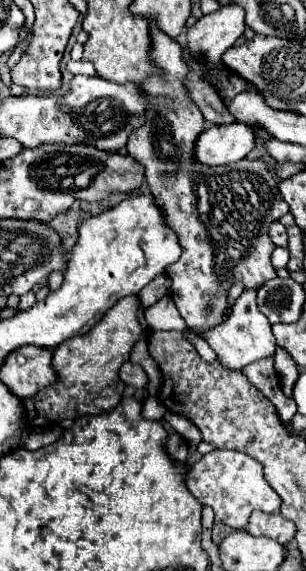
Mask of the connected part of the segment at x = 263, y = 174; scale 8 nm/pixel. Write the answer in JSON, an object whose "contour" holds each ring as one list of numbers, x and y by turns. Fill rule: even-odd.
{"contour":[[150,24,152,32,152,58,162,68,162,76,152,76,146,82,140,84,144,94,148,96,148,120,146,124,132,132,132,138,128,140,128,154,144,164,146,168,146,180,150,184,150,192,156,196,160,208,164,208,168,224,180,234,180,244,184,248,178,262,168,266,168,276,172,280,172,300,176,308,180,310,180,316,184,318,186,326,194,330,196,334,204,334,206,330,216,328,226,318,228,310,228,292,234,286,234,282,244,284,246,290,258,290,276,276,276,270,272,270,270,254,274,250,274,242,268,236,268,228,272,222,280,220,284,214,290,212,288,204,280,198,278,184,274,180,272,168,264,160,240,160,238,164,226,164,226,166,206,166,200,164,194,156,196,140,200,132,204,130,204,116,198,110,196,104,190,102,182,80,188,76,188,68,182,62,182,46,168,38,162,30],[270,196,274,196,274,202,282,202,276,206,270,206]]}

